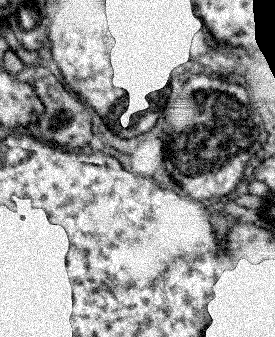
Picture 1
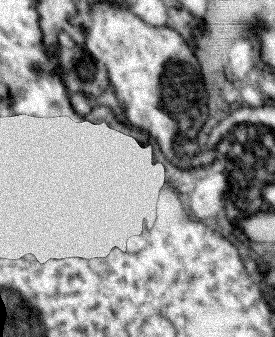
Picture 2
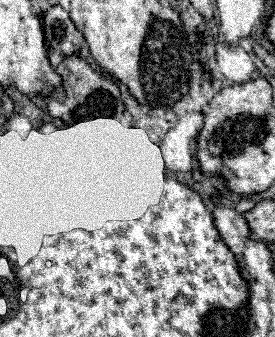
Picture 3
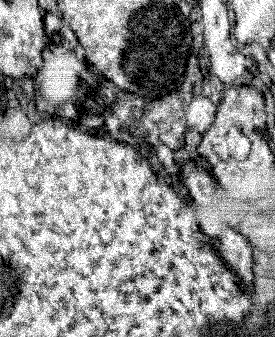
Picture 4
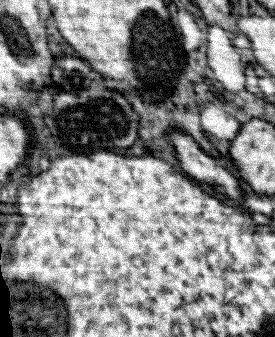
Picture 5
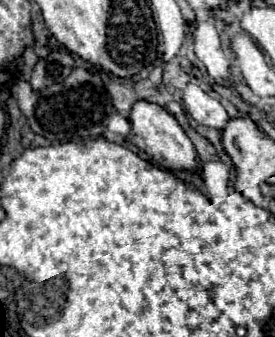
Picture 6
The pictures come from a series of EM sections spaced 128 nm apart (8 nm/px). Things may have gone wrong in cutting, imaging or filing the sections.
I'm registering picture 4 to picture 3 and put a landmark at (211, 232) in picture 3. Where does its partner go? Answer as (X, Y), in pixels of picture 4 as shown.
(195, 249)

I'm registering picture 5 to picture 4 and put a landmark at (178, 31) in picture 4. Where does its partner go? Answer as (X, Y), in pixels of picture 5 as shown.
(177, 55)

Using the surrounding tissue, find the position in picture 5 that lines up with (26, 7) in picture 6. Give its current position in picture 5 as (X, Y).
(34, 16)

